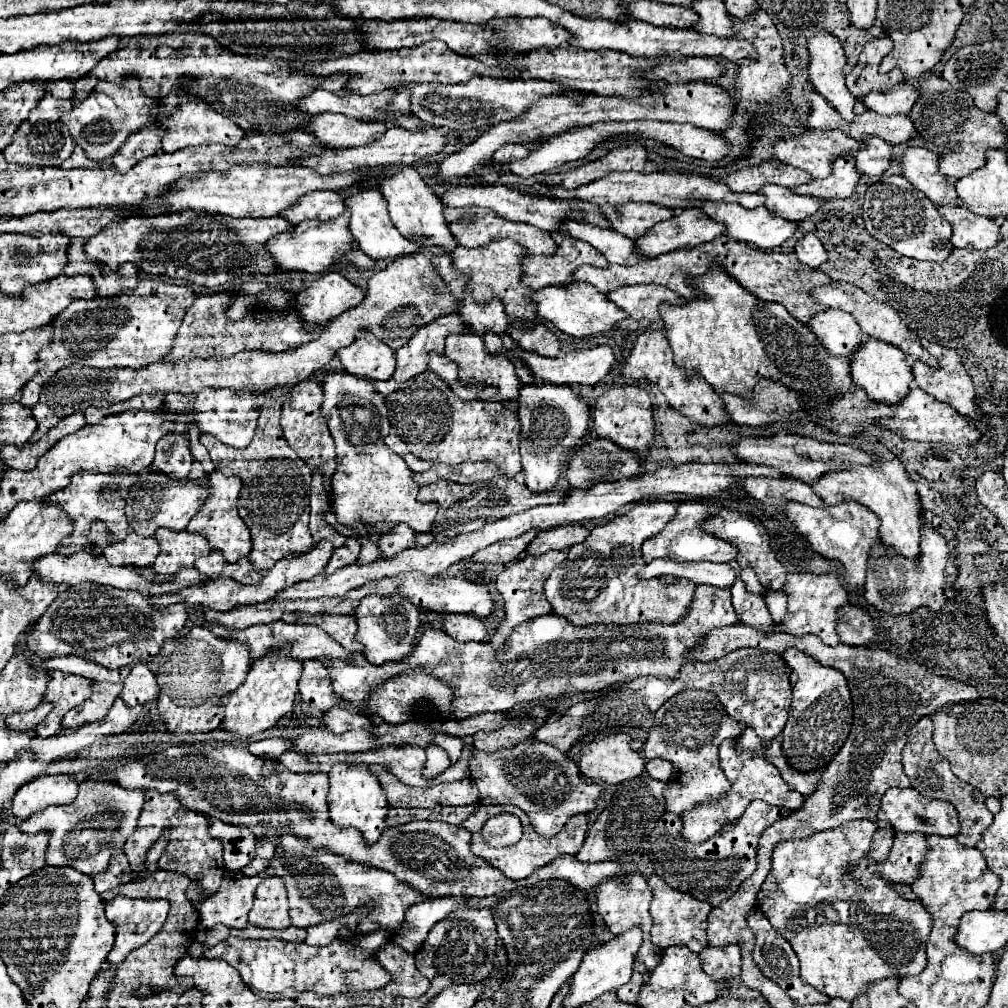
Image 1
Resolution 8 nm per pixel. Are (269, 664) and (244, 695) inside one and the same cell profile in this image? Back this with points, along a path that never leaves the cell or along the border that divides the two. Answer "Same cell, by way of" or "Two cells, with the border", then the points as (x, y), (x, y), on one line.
Same cell, by way of (253, 677)

